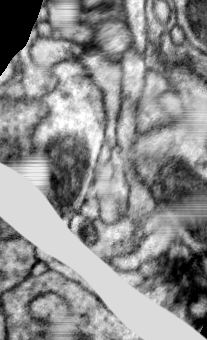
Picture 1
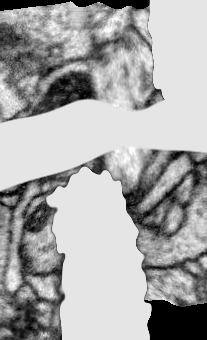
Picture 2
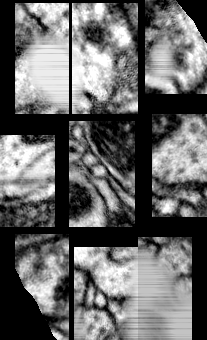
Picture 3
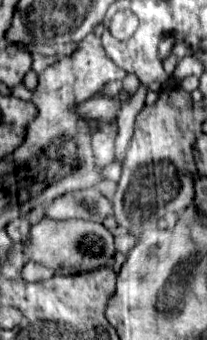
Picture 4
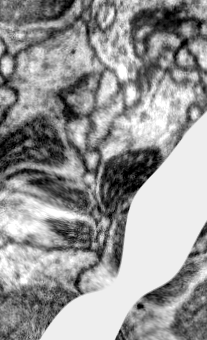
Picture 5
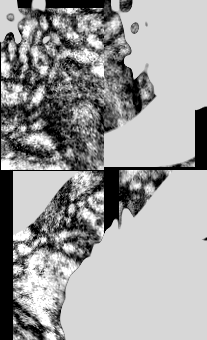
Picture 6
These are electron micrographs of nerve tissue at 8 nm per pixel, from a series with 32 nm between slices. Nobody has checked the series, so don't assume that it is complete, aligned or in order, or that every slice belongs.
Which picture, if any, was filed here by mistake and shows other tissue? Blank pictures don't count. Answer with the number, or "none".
6

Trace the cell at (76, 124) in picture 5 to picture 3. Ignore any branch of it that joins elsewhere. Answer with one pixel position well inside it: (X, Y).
(110, 198)

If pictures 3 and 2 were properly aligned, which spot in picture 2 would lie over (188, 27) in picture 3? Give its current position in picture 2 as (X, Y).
(37, 28)

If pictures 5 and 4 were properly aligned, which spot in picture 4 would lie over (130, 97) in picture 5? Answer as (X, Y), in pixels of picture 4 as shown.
(148, 99)

